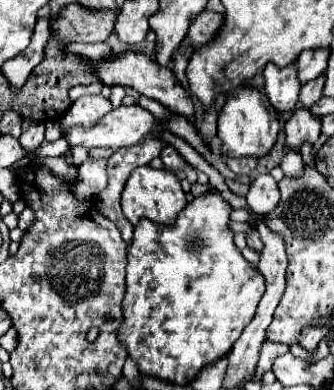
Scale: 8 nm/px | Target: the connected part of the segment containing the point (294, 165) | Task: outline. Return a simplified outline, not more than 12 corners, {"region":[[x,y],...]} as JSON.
{"region":[[287,151],[281,169],[289,177],[303,173],[299,151]]}

